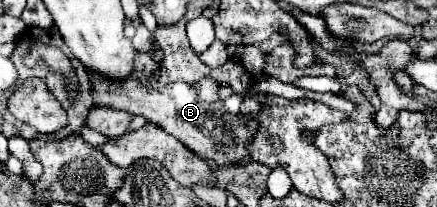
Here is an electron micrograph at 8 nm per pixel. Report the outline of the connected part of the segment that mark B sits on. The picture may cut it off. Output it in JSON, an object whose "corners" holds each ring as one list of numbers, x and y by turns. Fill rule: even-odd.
{"corners":[[136,52,134,58,134,72,128,80,108,80,102,74,96,74,92,80,92,106,108,106,108,108,120,108,138,116,148,118,150,122,164,128,168,134,178,138,182,144,186,144,194,154,200,158,212,160,214,164,234,164,250,160,246,154,246,142,250,138,250,130,254,130,254,122,242,118,238,122,238,116,224,114,222,104,214,100,214,92,218,90,218,84,212,80,200,80,194,84,188,82,174,82,174,84,160,84,160,82,146,82,146,72,152,68,152,60,146,54]]}

